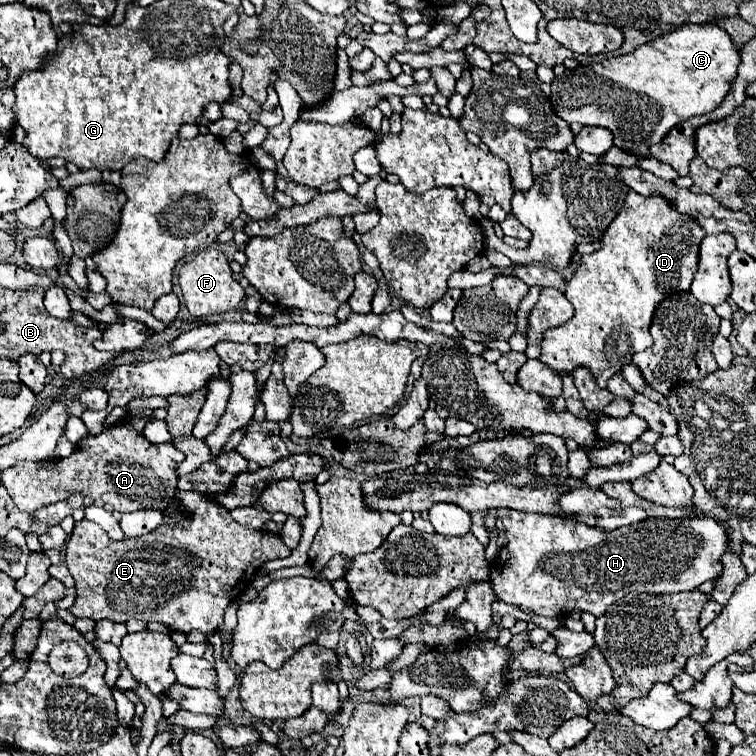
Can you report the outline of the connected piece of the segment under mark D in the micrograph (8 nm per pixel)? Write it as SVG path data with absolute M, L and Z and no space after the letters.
M631 191L625 197L625 207L619 215L611 221L605 235L601 237L601 247L591 253L583 255L581 263L567 283L565 297L575 309L575 315L569 323L549 329L541 341L541 355L539 359L555 369L557 373L573 371L577 365L589 367L597 379L597 385L605 389L607 379L617 373L631 357L639 351L645 351L653 345L649 325L653 323L653 313L657 305L669 297L669 293L687 293L697 273L699 265L699 245L705 237L705 229L697 225L697 221L685 217L685 213L677 213L673 205L661 195L641 197L639 193Z

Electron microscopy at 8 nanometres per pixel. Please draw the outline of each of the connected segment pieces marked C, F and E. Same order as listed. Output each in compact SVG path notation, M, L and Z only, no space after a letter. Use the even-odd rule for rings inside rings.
M685 23L675 31L659 37L657 41L649 41L635 49L629 55L619 55L605 59L601 63L593 63L591 67L577 67L575 71L567 71L563 79L551 81L551 103L561 119L567 123L583 123L583 125L597 125L613 131L619 141L615 147L647 157L649 145L661 141L669 129L687 121L695 115L705 115L717 107L725 95L729 93L731 83L737 77L737 65L741 63L739 49L735 41L715 23Z
M215 247L199 251L195 259L187 261L179 269L179 285L183 291L185 307L189 309L193 317L207 317L207 315L231 311L245 299L245 289L241 287L239 281L235 281L227 257L221 251L217 251Z
M177 491L175 503L165 509L163 525L157 527L157 531L141 537L113 541L99 525L87 519L75 523L65 553L65 561L77 589L77 599L69 609L75 617L89 617L95 621L111 619L115 623L125 623L129 619L141 619L145 623L157 621L179 633L201 631L209 635L219 629L225 609L245 591L247 585L251 585L255 573L261 569L263 563L291 555L291 549L283 543L279 533L269 533L265 529L257 531L239 525L229 515L229 511L225 511L215 501L209 501L201 493ZM175 503L187 507L193 517L185 519L173 513Z

